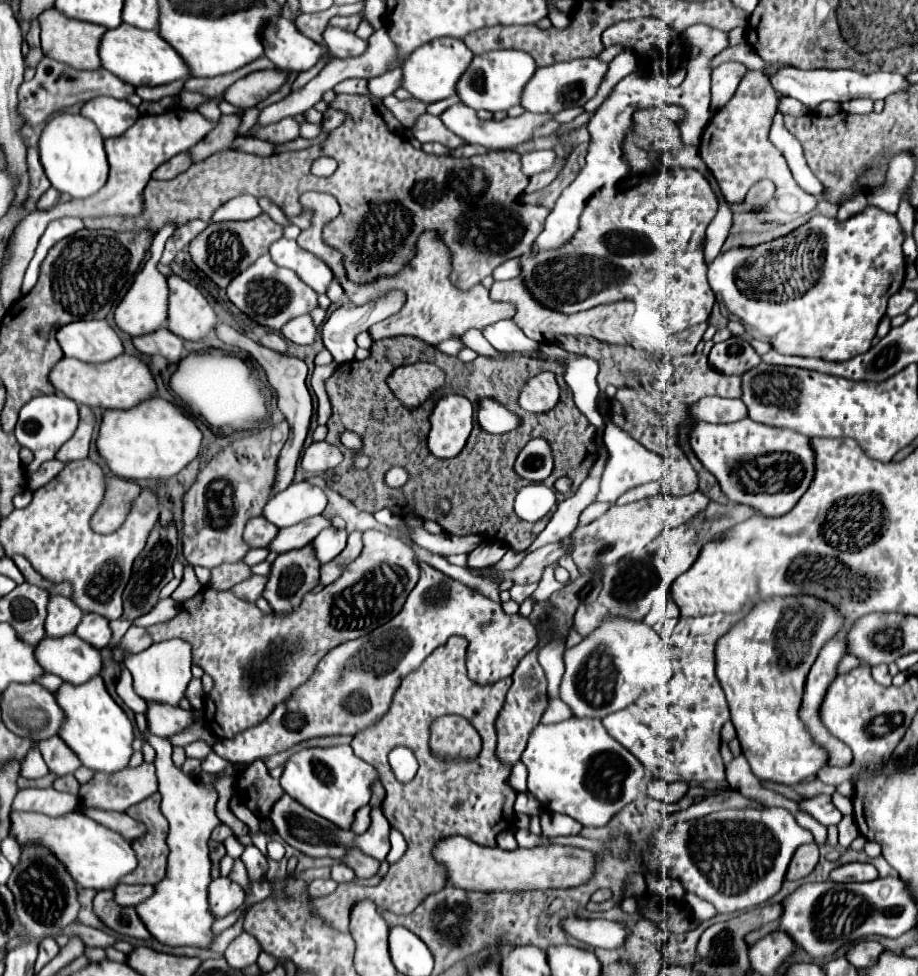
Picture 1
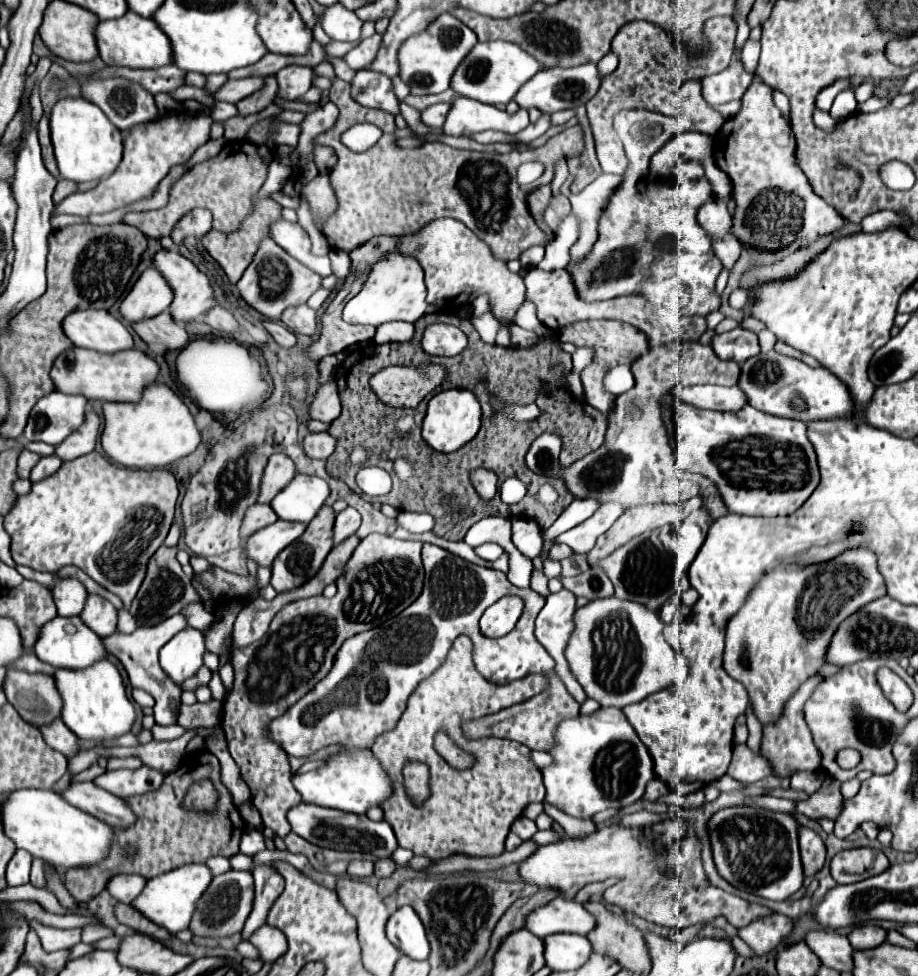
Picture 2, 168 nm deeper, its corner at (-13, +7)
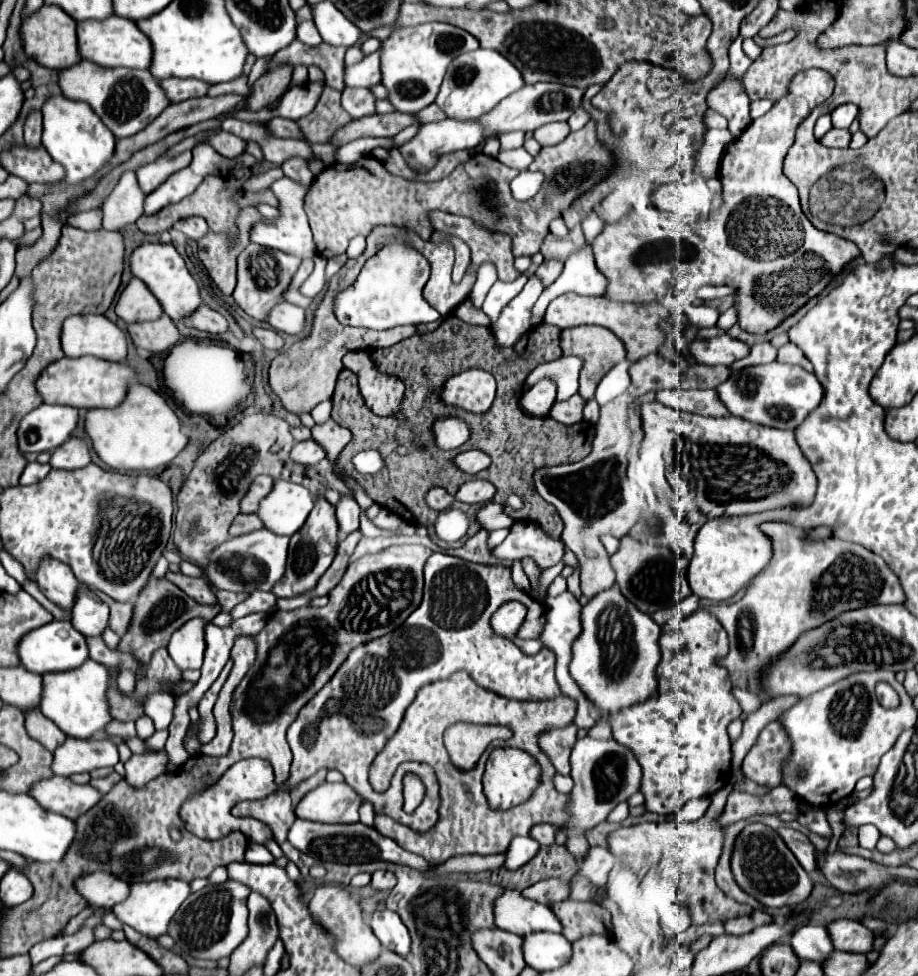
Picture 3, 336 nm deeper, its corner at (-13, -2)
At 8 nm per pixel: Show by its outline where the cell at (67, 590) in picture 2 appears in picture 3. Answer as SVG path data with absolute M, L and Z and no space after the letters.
M48 557L40 561L34 573L34 581L50 601L54 601L56 605L68 611L68 619L70 619L70 609L78 589L78 579L72 575L72 569L62 561Z

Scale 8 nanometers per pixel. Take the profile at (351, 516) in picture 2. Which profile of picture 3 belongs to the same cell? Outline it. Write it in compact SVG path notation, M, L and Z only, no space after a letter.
M340 495L340 501L336 503L336 517L342 537L360 527L360 505L354 501L354 497Z

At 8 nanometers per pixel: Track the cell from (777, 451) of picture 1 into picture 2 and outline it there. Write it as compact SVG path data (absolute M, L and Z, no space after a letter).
M678 402L676 424L678 468L712 478L730 512L790 516L820 482L816 452L806 436L806 422L770 416L752 406L738 412L714 412Z

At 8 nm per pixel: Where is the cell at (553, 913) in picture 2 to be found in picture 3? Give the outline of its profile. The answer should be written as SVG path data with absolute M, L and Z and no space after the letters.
M504 889L504 893L494 899L494 925L520 937L532 931L562 931L558 917L548 905L526 899L514 889Z

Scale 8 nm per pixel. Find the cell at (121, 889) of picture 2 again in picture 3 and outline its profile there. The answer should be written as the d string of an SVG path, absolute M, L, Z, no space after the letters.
M94 871L76 879L76 891L84 895L86 903L92 907L110 909L114 903L120 903L128 895L128 883L116 879L116 875L108 871Z

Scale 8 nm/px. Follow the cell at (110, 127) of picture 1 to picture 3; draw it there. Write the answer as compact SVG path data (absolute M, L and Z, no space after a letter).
M78 61L76 65L60 71L58 85L64 97L74 101L86 101L118 139L136 135L170 105L170 99L166 97L164 89L160 89L160 83L150 75L150 71L138 71L126 67L110 69L100 67L92 61Z

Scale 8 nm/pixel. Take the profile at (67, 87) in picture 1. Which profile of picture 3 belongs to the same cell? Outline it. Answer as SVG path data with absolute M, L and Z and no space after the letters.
M164 79L160 81L160 87L166 91L168 99L172 103L180 103L192 97L204 97L210 89L210 85L206 81L200 79Z

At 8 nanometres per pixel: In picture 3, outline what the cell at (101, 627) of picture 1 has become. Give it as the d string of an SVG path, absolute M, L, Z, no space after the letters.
M84 583L78 585L70 623L84 637L102 635L102 631L108 627L108 605L102 603L98 595Z

